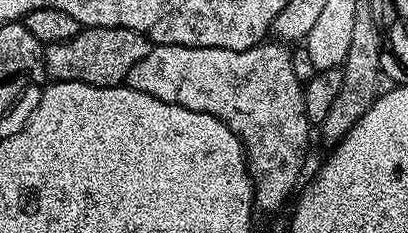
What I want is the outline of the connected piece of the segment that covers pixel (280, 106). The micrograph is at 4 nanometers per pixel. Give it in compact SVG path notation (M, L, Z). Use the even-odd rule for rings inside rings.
M264 42L249 50L221 50L220 48L194 48L176 44L157 44L149 54L129 70L126 87L136 88L161 102L185 106L201 114L213 114L247 149L247 169L255 183L255 206L260 213L275 212L296 191L295 183L303 172L303 159L307 156L307 143L311 140L313 125L305 114L303 84L293 74L292 49L282 42Z

